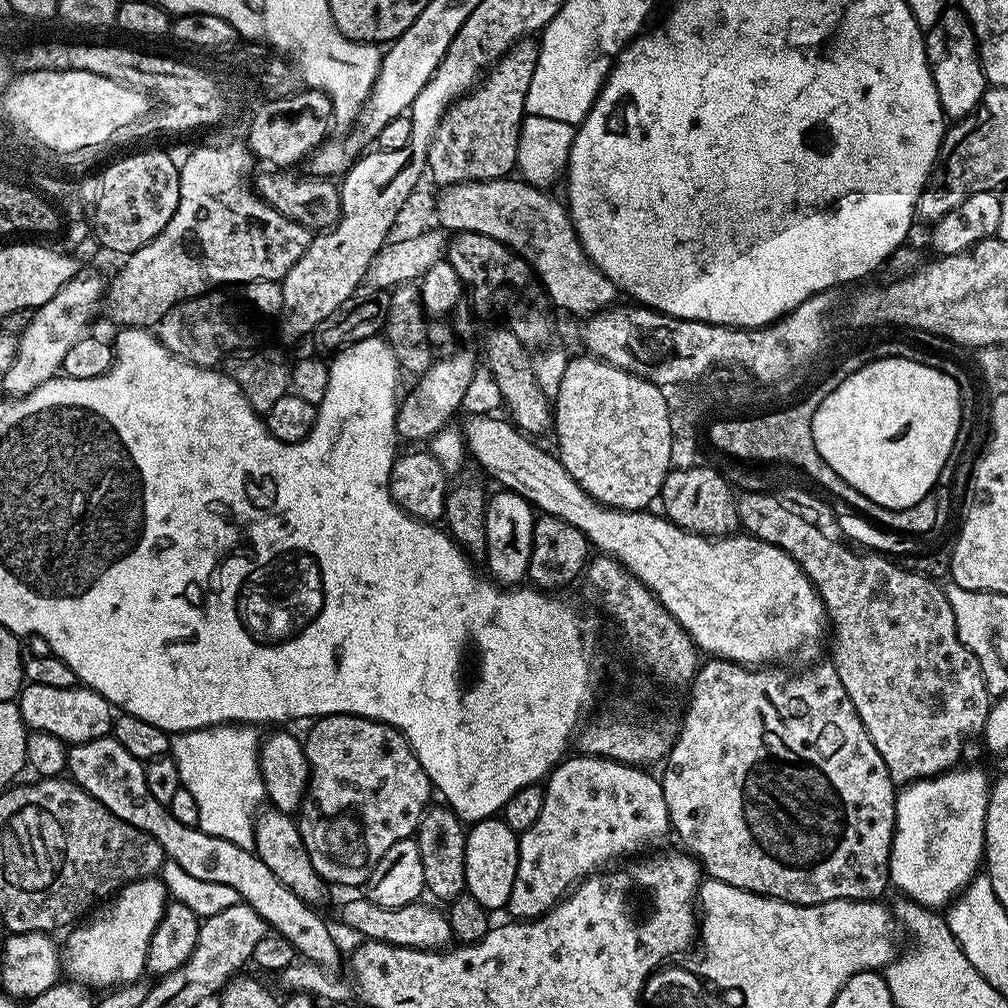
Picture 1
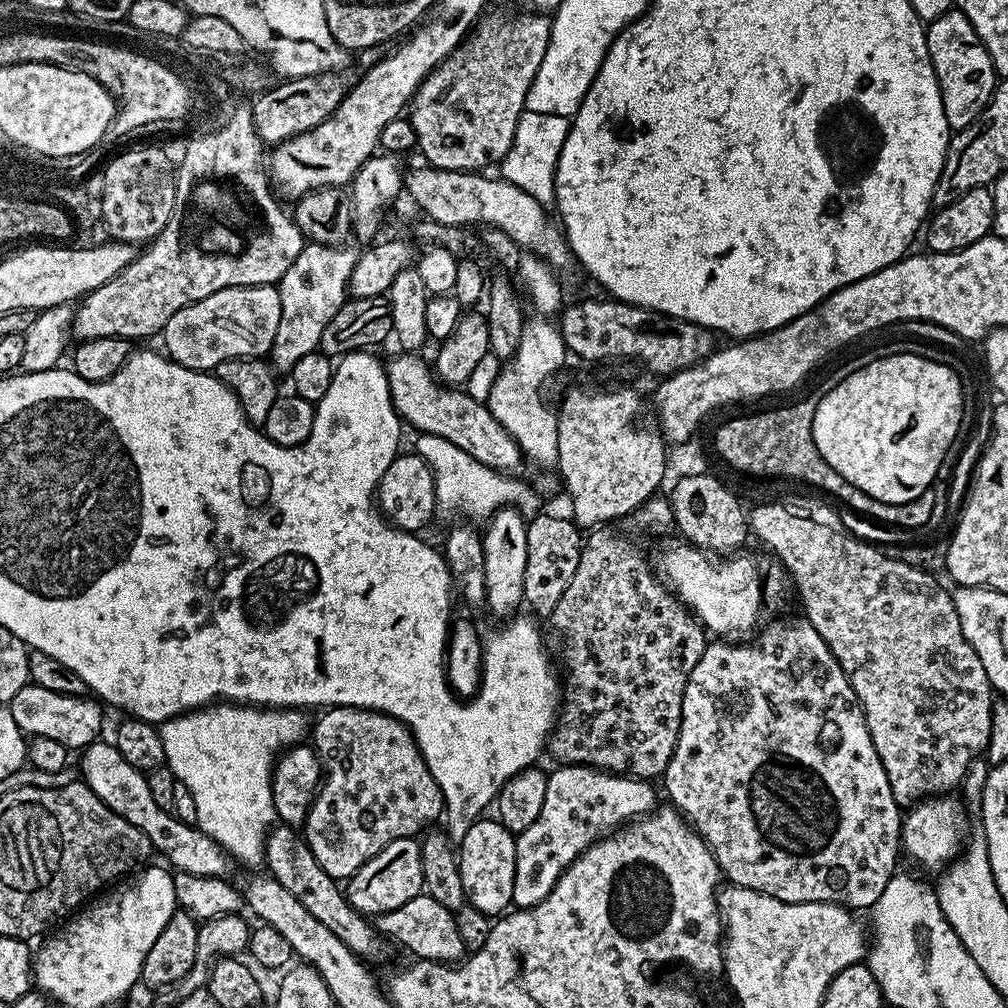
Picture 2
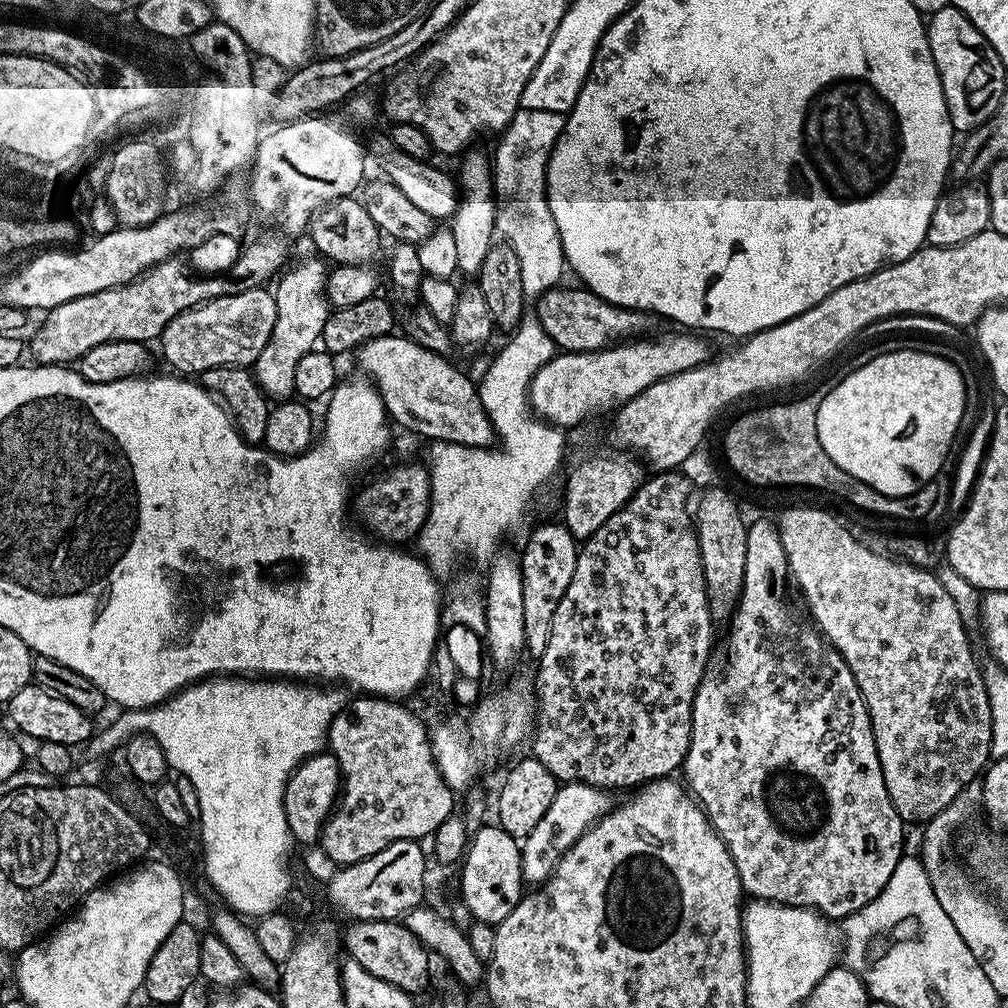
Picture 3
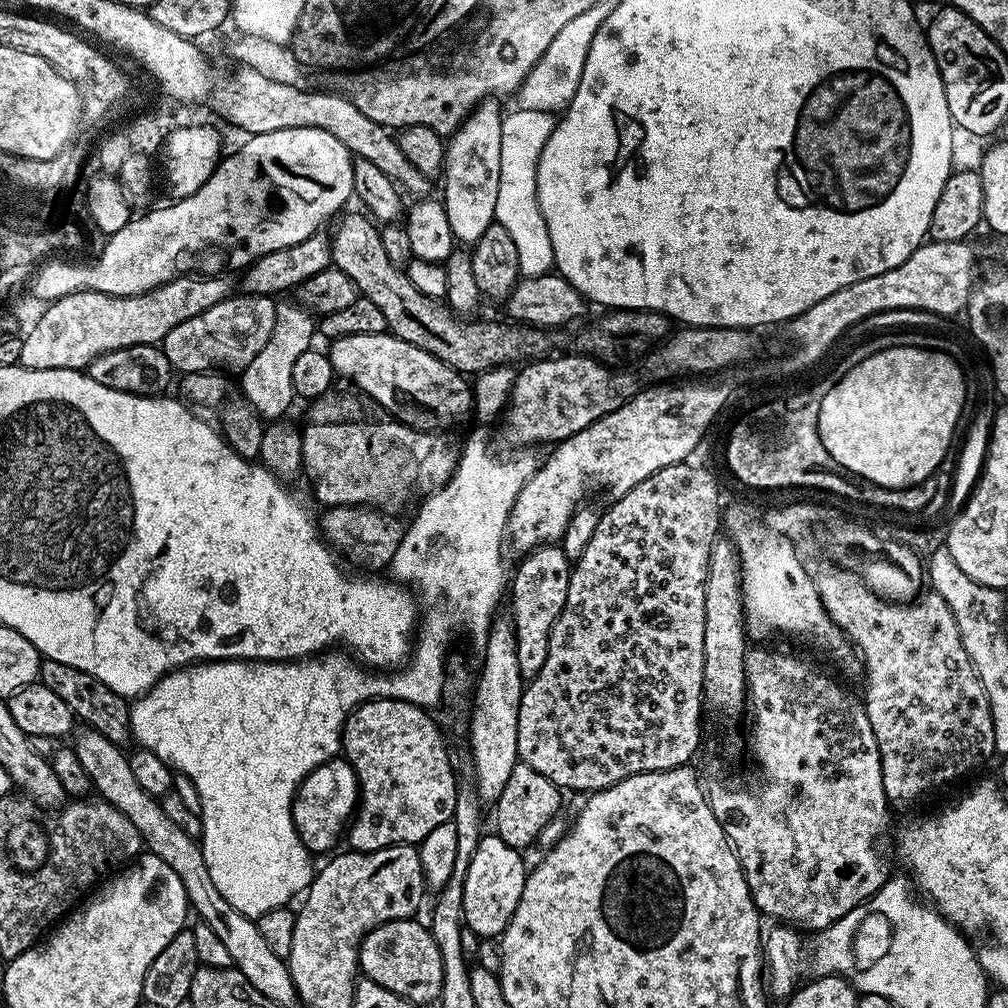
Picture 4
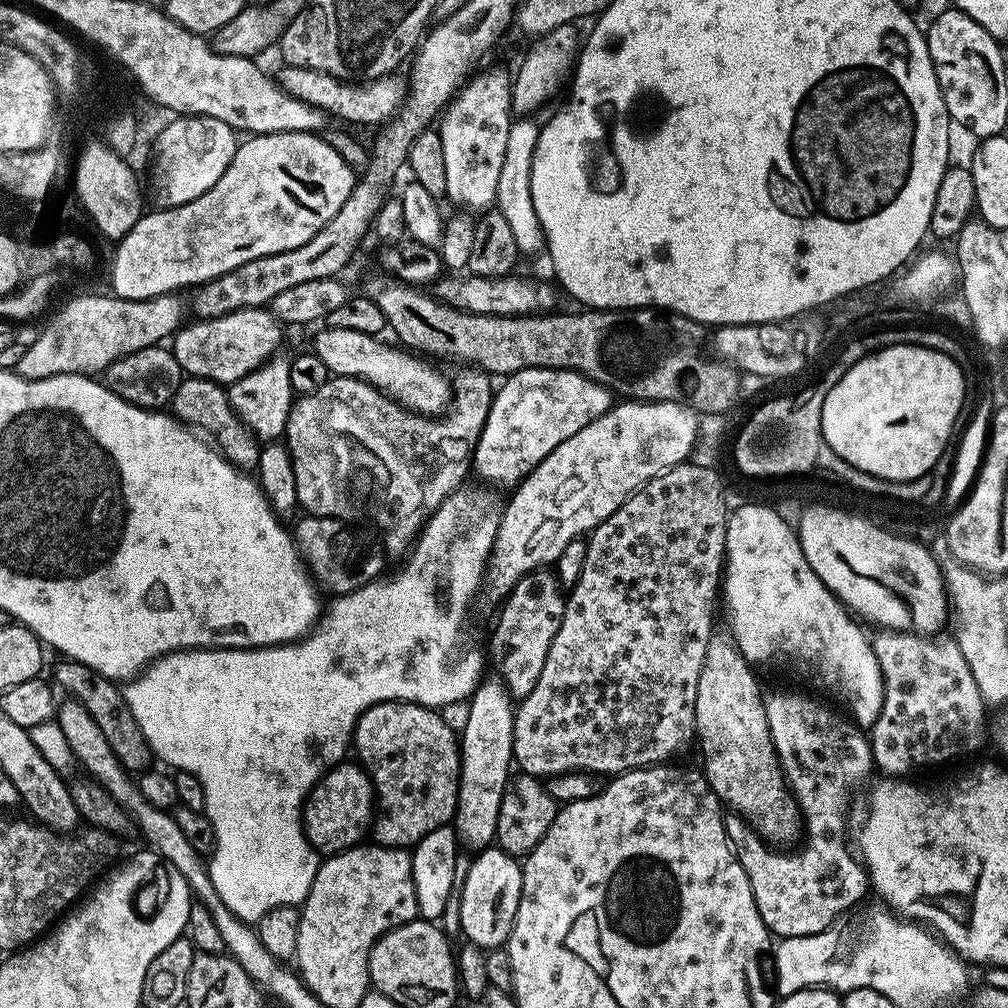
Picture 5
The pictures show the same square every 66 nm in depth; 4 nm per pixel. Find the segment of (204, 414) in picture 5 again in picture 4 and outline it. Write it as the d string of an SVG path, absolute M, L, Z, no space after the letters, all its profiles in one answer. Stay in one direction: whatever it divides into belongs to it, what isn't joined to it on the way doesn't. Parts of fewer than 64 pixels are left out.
M220 370L185 372L178 380L178 388L180 384L181 392L179 392L179 395L189 405L195 406L197 409L205 408L205 410L200 410L203 410L215 421L224 439L241 458L256 460L262 450L262 434L266 427L265 421L256 413L254 406L250 406L250 402L244 397L244 392L240 389L239 383L233 377L231 380L228 376L231 375Z

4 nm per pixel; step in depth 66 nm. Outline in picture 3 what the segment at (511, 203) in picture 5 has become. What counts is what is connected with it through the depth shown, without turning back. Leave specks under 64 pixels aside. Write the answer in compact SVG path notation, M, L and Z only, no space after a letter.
M521 107L499 137L500 144L494 154L495 185L506 194L518 196L524 212L514 216L499 217L497 231L512 245L518 256L522 273L525 299L536 300L544 292L557 287L566 272L564 251L547 199L548 160L557 139L564 132L567 117L560 112L530 110Z

